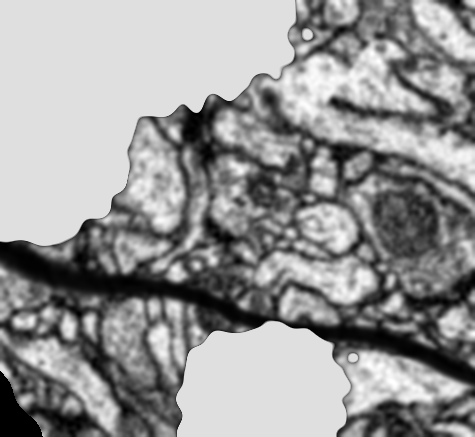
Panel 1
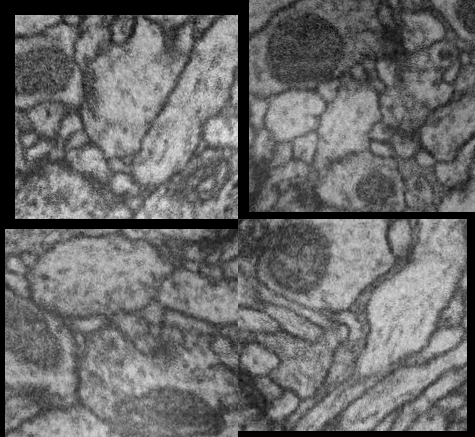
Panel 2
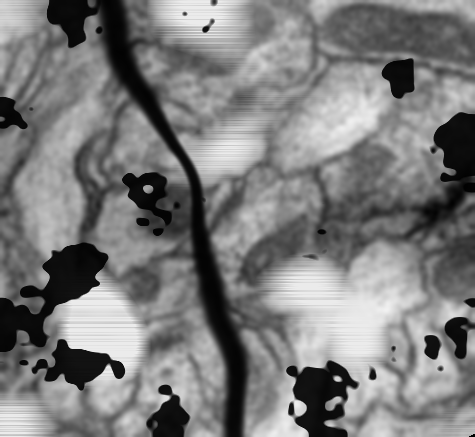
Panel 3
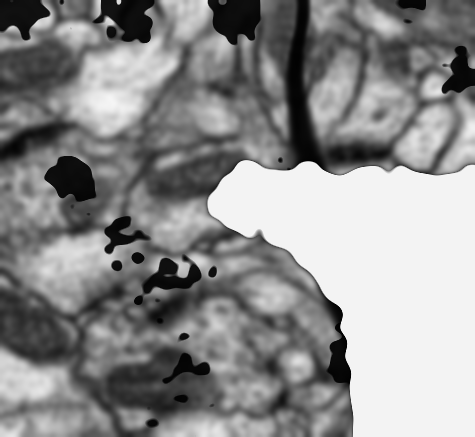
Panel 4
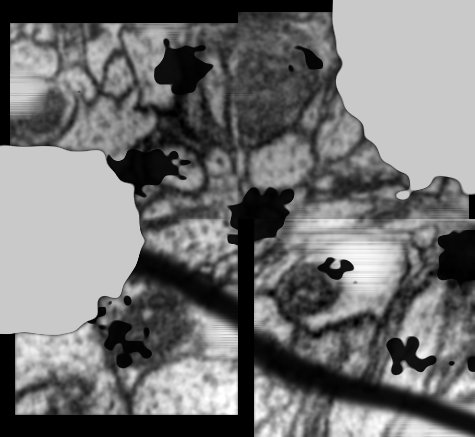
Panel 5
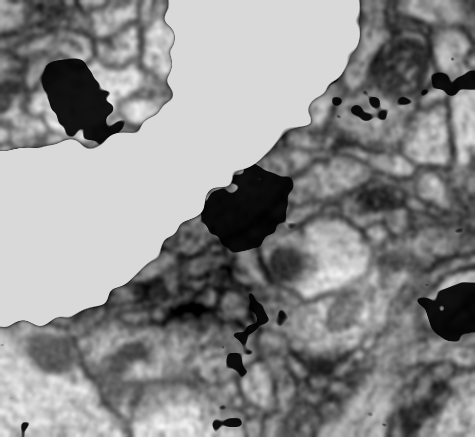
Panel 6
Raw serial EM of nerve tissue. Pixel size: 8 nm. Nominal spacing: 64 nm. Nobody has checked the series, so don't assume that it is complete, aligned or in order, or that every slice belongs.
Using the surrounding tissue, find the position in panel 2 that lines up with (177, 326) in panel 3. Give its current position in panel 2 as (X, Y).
(369, 136)

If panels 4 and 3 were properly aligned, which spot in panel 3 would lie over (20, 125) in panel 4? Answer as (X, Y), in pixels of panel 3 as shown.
(460, 212)

